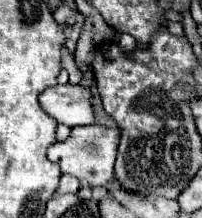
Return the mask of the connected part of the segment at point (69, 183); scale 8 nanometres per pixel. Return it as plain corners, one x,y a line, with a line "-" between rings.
62,176
60,178
60,186
58,186
58,194
76,194
78,192
78,186
80,186
80,182
78,180
74,180
74,176

